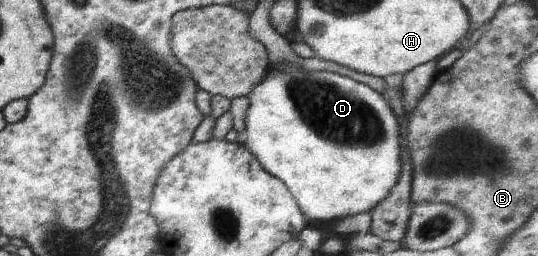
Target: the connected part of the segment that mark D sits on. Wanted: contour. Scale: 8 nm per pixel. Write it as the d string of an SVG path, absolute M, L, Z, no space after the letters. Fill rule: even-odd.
M285 62L278 68L268 67L265 77L246 97L249 99L250 107L246 116L246 139L244 145L254 154L254 157L258 159L261 166L270 175L277 177L290 190L301 209L304 226L322 227L331 225L343 217L354 217L354 215L360 215L360 213L366 213L366 211L371 212L397 185L403 170L401 131L393 109L378 91L348 76L327 71L305 72L298 69L297 66L291 66Z

